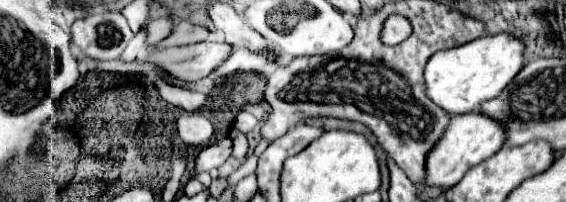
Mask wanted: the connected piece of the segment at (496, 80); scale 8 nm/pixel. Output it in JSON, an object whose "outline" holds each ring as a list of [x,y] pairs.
{"outline":[[[507,33],[479,37],[461,47],[437,51],[427,61],[423,73],[427,85],[425,93],[435,105],[439,105],[449,115],[471,113],[479,109],[481,103],[497,97],[513,79],[513,75],[517,75],[517,69],[521,69],[523,63],[523,41]]]}

